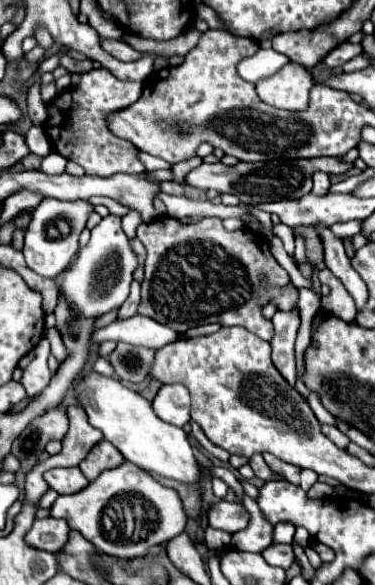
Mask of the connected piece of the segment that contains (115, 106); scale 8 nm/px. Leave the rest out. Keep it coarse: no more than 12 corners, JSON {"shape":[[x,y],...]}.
{"shape":[[99,68],[45,122],[53,150],[91,176],[145,172],[139,150],[107,128],[139,82]]}

